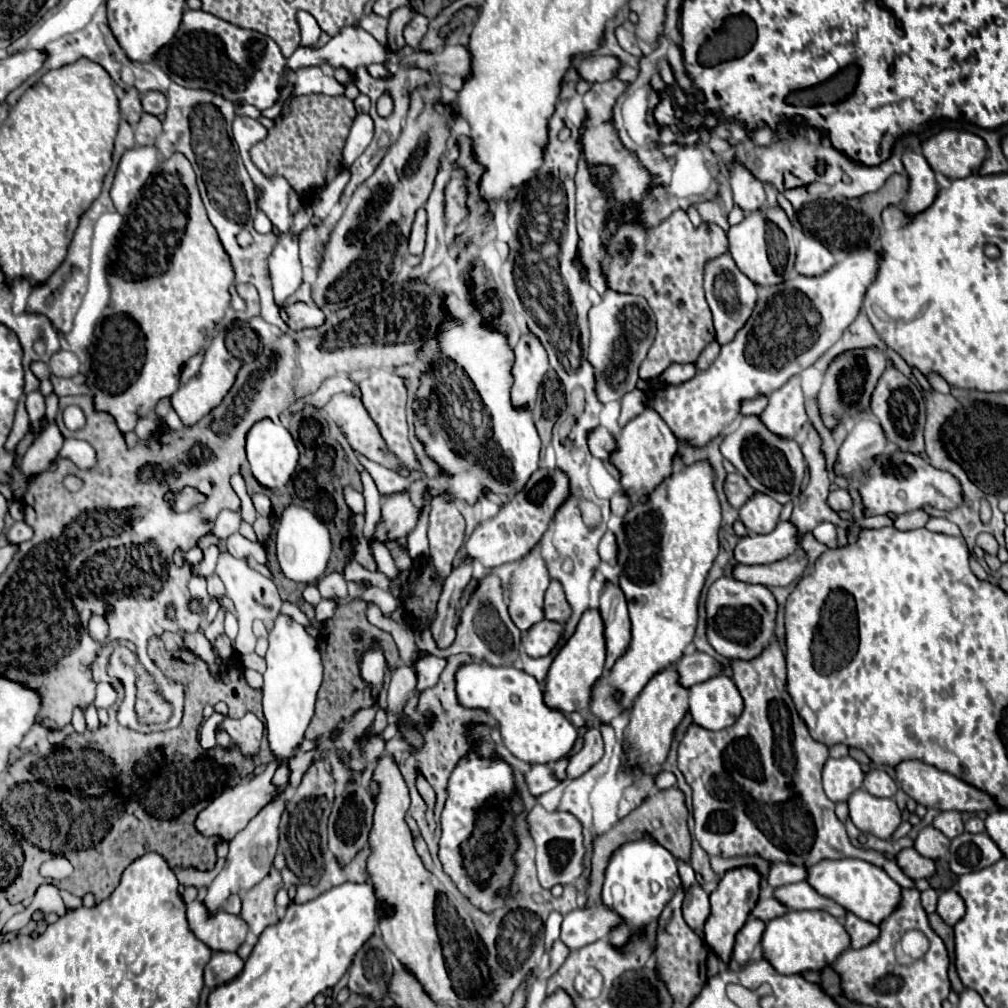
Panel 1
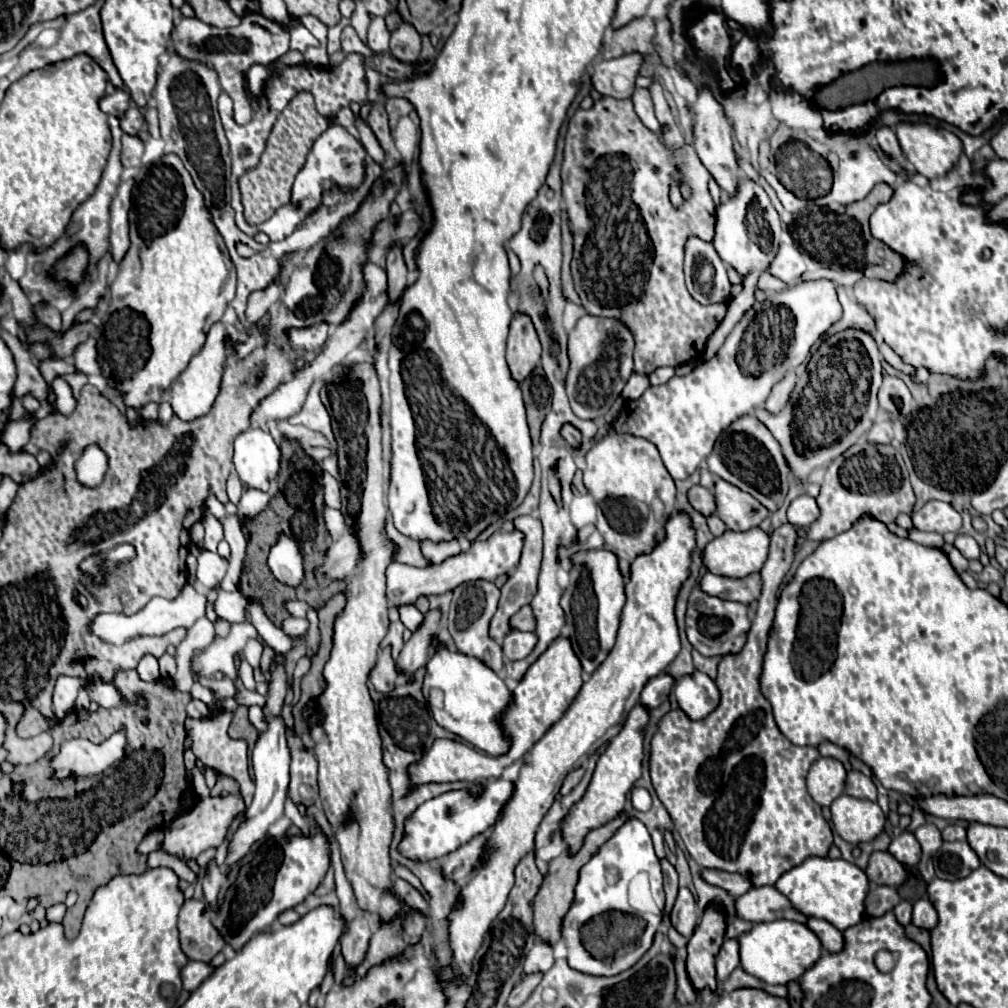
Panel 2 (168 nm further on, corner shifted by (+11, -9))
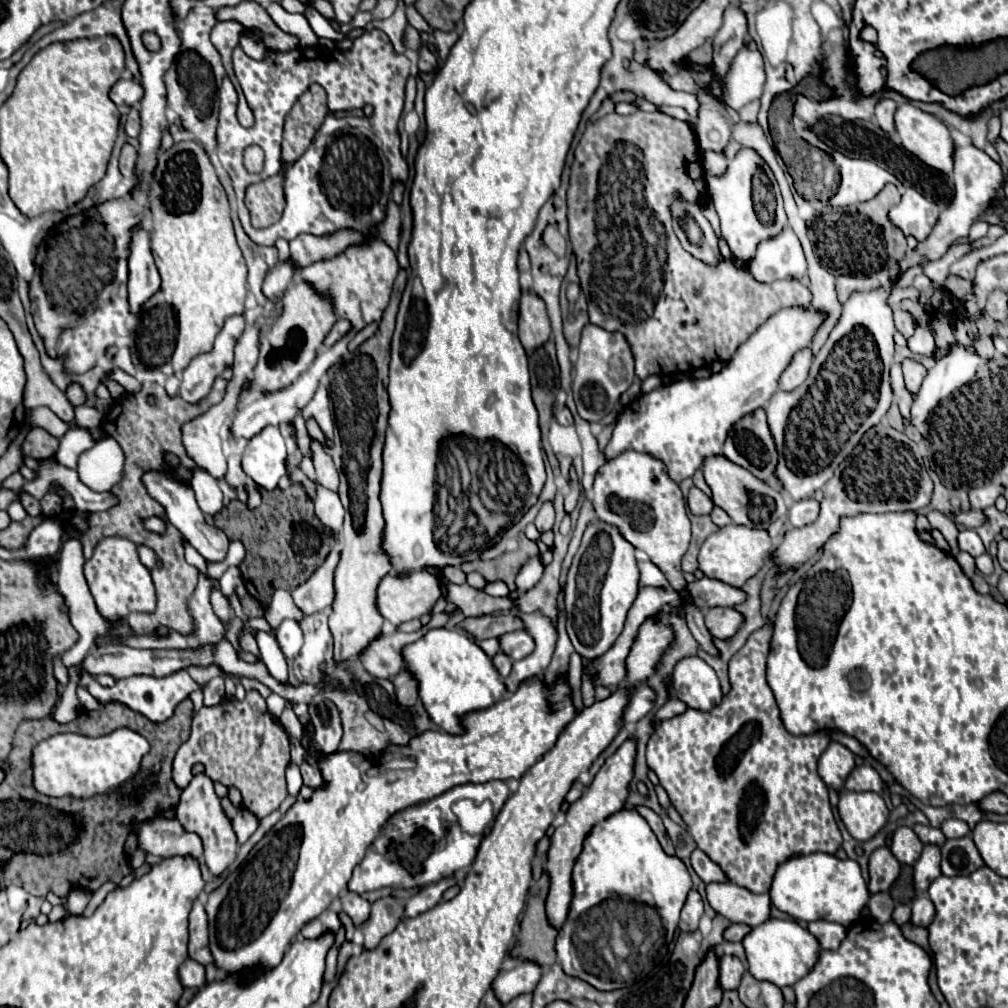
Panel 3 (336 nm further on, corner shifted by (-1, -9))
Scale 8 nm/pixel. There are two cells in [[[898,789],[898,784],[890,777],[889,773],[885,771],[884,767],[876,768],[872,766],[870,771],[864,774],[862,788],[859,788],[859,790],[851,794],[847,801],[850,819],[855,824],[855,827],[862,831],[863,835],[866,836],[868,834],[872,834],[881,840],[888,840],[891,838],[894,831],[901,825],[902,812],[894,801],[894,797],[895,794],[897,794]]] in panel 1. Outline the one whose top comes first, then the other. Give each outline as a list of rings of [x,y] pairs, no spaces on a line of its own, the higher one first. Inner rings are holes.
[[[873,767],[864,774],[863,789],[879,798],[894,798],[898,792],[898,784],[893,780],[884,767]]]
[[[859,788],[851,794],[847,803],[851,821],[865,836],[872,834],[888,840],[902,823],[902,812],[894,798],[874,797]]]

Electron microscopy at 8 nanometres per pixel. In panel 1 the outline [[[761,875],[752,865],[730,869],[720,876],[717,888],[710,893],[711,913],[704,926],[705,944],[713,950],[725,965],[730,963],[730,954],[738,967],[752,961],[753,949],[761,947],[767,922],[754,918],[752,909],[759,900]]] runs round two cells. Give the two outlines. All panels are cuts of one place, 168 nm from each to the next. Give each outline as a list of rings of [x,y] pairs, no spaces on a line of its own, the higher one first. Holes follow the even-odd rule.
[[[742,865],[735,869],[730,869],[720,876],[717,888],[710,893],[711,913],[704,926],[705,944],[713,950],[725,965],[730,963],[730,954],[734,947],[737,932],[752,914],[752,909],[759,900],[759,886],[761,875],[752,865]]]
[[[749,914],[745,925],[737,932],[732,954],[738,967],[752,961],[751,953],[755,947],[757,949],[761,947],[765,926],[767,926],[766,921],[754,918],[753,914]]]

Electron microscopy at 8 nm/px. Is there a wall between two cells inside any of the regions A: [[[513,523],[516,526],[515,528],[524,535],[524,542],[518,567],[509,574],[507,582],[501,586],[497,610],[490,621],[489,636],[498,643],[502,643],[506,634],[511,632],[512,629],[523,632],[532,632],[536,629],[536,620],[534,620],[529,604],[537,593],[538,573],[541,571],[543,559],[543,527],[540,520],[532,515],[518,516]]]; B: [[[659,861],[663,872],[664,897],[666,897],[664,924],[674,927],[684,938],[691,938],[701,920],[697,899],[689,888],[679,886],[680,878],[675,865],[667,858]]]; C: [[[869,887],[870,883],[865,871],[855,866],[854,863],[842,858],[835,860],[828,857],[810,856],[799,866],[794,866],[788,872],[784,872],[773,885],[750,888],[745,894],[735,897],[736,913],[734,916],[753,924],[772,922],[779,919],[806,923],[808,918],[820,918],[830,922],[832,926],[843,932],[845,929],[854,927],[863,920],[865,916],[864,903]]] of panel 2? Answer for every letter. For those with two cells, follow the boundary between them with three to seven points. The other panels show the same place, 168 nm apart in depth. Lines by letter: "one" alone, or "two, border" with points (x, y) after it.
A: two, border (528, 605), (521, 607), (509, 619), (509, 625), (513, 628)
B: two, border (680, 887), (677, 890), (675, 900), (669, 912), (671, 924)
C: two, border (772, 885), (794, 908), (808, 917)

